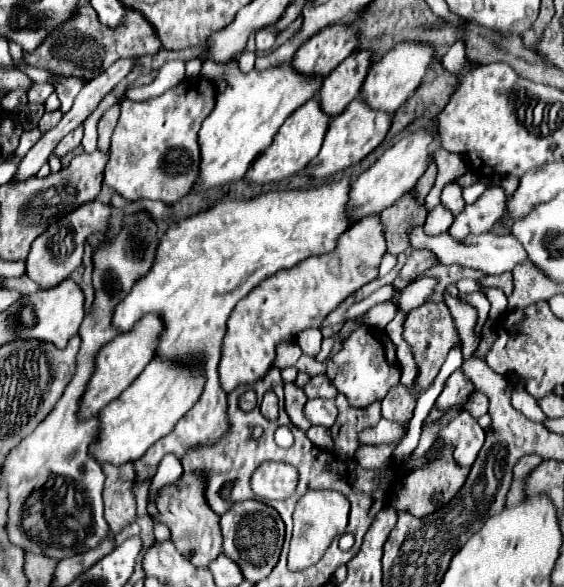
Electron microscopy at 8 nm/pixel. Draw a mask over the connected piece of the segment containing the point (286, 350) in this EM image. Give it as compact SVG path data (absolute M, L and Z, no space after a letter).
M296 339L291 342L282 342L276 348L276 357L273 366L280 369L295 366L302 354L303 352Z

